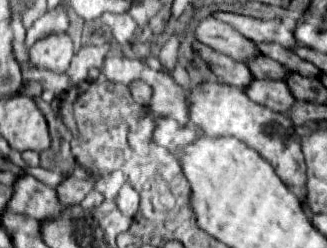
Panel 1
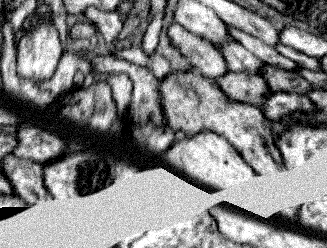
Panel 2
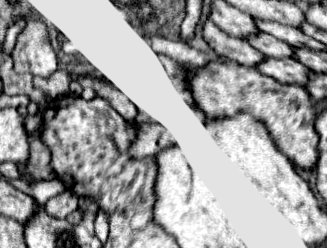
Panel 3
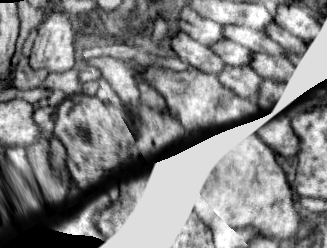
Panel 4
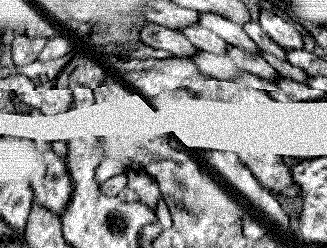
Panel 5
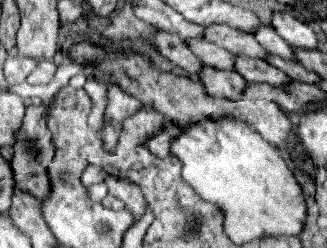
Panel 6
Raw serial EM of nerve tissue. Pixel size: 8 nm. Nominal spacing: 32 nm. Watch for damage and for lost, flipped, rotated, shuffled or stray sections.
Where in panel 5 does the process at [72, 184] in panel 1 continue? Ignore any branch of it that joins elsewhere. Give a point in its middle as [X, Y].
[115, 185]

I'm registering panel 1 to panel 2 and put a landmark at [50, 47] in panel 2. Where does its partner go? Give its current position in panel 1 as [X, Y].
[64, 45]

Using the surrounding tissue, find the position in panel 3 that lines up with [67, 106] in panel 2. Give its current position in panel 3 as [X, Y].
[68, 106]

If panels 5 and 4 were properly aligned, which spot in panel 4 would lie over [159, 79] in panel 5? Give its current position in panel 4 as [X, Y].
[180, 92]

